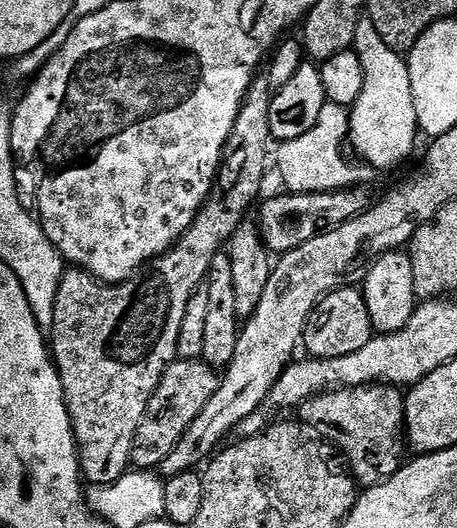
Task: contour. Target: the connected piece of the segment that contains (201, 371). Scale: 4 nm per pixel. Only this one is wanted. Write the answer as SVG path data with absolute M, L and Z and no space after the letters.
M178 358L163 374L161 384L155 390L143 418L139 422L139 430L135 430L135 442L131 450L131 464L137 470L157 470L161 463L179 446L179 438L199 418L203 406L211 402L211 394L219 387L219 372L212 363L201 358Z

